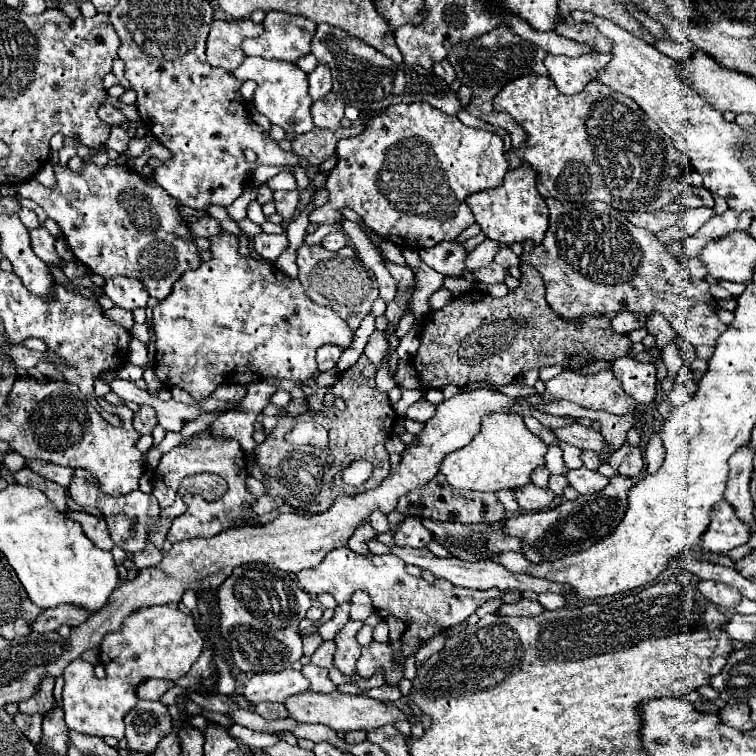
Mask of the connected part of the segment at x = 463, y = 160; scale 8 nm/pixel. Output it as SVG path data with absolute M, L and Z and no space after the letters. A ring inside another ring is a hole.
M396 104L384 110L382 114L374 114L366 130L358 136L340 140L336 146L338 164L328 174L326 188L330 192L328 204L316 208L310 214L310 222L314 224L334 224L340 222L340 206L350 206L364 221L364 224L372 228L378 236L384 240L394 242L400 248L410 250L422 250L436 246L442 240L456 240L458 234L474 224L470 222L470 208L466 206L466 196L484 188L496 188L500 186L508 162L504 158L504 142L502 136L470 128L462 124L458 118L448 116L430 104Z

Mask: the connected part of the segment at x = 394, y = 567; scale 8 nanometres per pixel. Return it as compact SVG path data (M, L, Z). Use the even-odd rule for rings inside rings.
M336 548L328 552L322 564L318 564L314 569L308 568L308 570L298 572L296 578L302 590L317 596L320 592L330 592L336 598L338 605L350 602L355 591L366 590L372 598L376 612L390 626L390 644L396 650L402 650L404 656L410 656L414 650L422 646L424 640L432 638L434 634L464 622L486 600L496 598L496 590L484 590L484 592L468 590L468 588L452 586L448 580L436 580L434 584L428 584L421 577L409 575L405 567L403 560L393 554L362 556L362 554L352 552L350 548ZM336 570L342 570L340 578L336 578ZM444 622L446 626L438 626Z

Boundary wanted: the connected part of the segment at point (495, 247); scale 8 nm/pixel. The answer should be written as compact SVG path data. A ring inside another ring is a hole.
M484 240L480 246L476 246L466 260L466 270L476 270L482 266L488 266L494 262L496 252L500 250L500 246L504 244L496 244L496 240Z

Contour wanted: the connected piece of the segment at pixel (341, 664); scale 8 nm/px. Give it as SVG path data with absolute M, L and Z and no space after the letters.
M348 620L346 626L336 634L334 642L336 642L336 652L334 652L334 666L346 676L350 676L356 672L354 664L360 656L362 646L356 642L356 632L362 628L362 622L354 622Z

